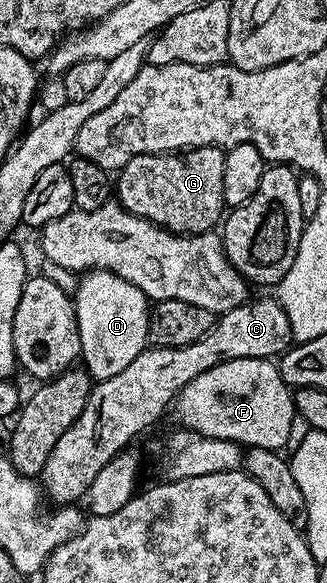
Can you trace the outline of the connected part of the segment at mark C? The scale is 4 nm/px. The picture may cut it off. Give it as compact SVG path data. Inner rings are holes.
M278 298L255 299L242 303L237 309L229 309L223 315L218 316L215 327L209 334L185 347L157 347L148 346L142 353L133 359L132 363L121 369L117 377L100 379L92 386L89 393L89 401L85 401L85 409L81 409L81 417L61 433L57 445L53 445L53 453L49 453L49 461L45 461L45 469L41 476L41 491L47 495L55 505L75 505L86 496L89 485L93 485L97 473L113 461L115 455L124 454L125 449L131 443L131 439L138 437L142 431L147 431L163 414L168 414L169 408L178 399L181 389L193 381L213 365L221 365L225 361L234 359L270 359L282 356L288 347L292 346L291 326L285 309L279 303Z

